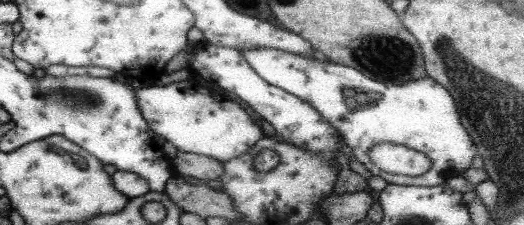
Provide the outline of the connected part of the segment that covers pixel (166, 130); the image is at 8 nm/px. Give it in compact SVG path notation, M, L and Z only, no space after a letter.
M190 80L134 88L138 111L149 129L177 151L207 156L220 163L244 154L264 135L260 126L237 103Z

